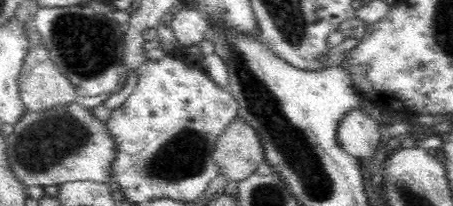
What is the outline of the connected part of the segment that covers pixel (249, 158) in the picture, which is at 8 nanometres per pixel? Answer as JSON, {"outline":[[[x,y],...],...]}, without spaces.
{"outline":[[[236,115],[218,137],[213,150],[218,174],[240,182],[256,172],[265,159],[260,135],[240,115]]]}

